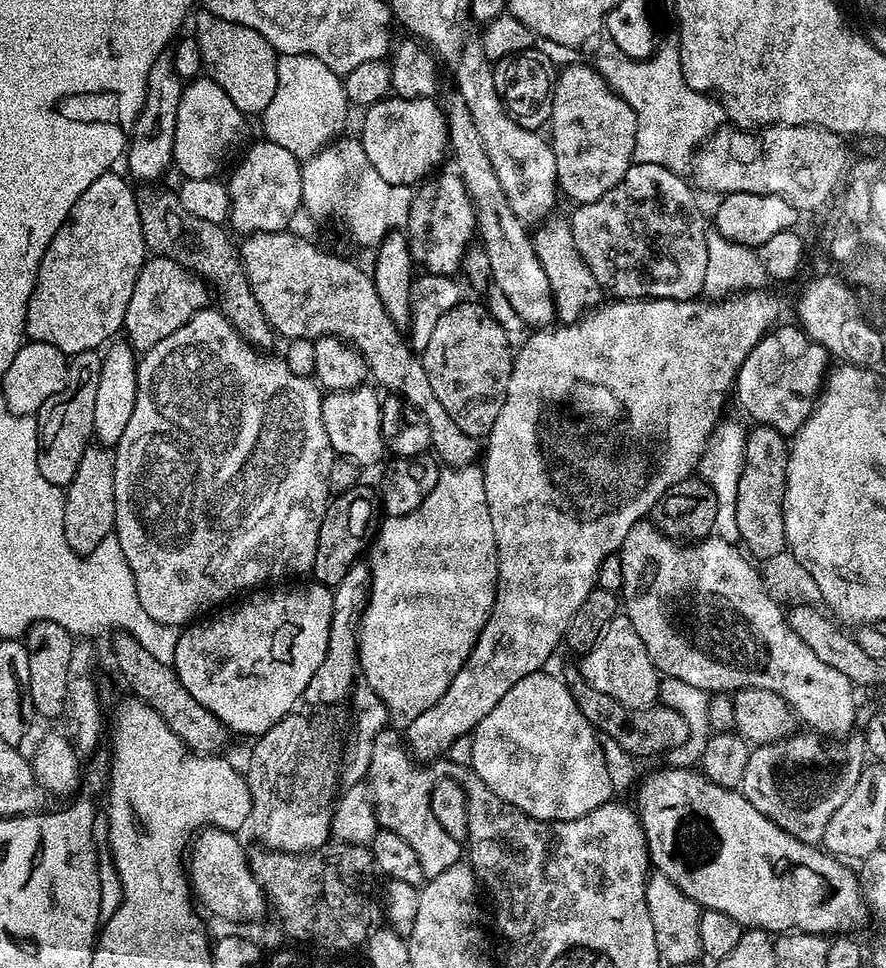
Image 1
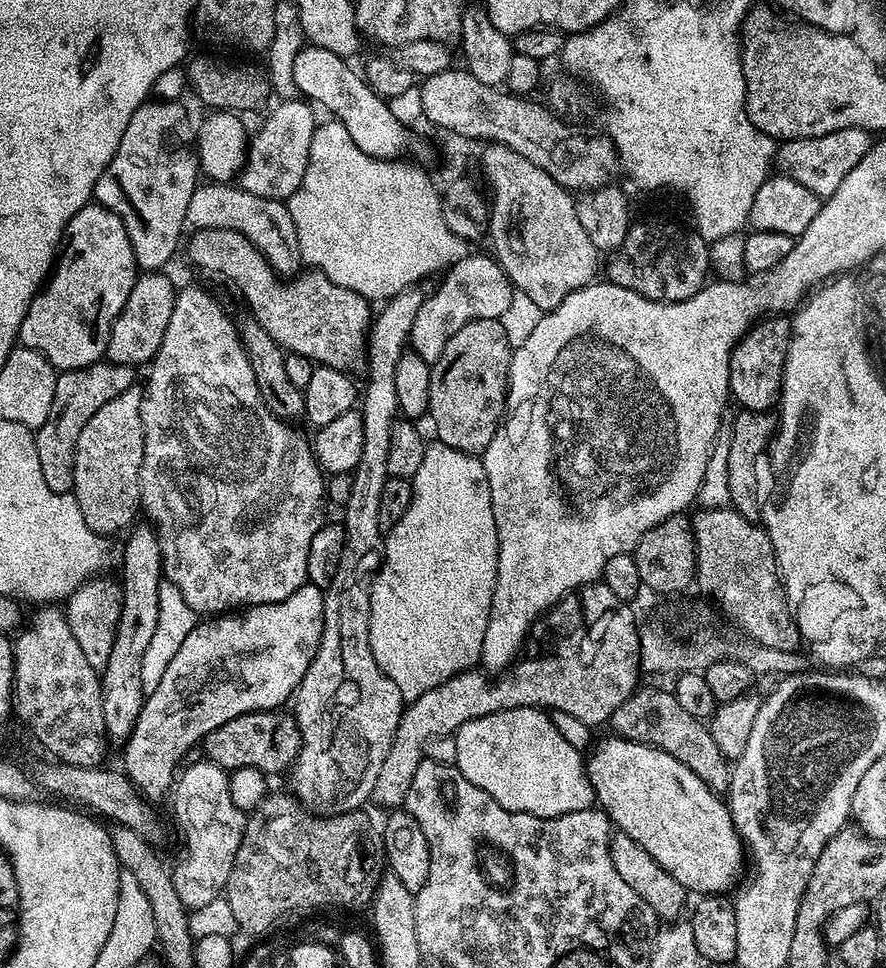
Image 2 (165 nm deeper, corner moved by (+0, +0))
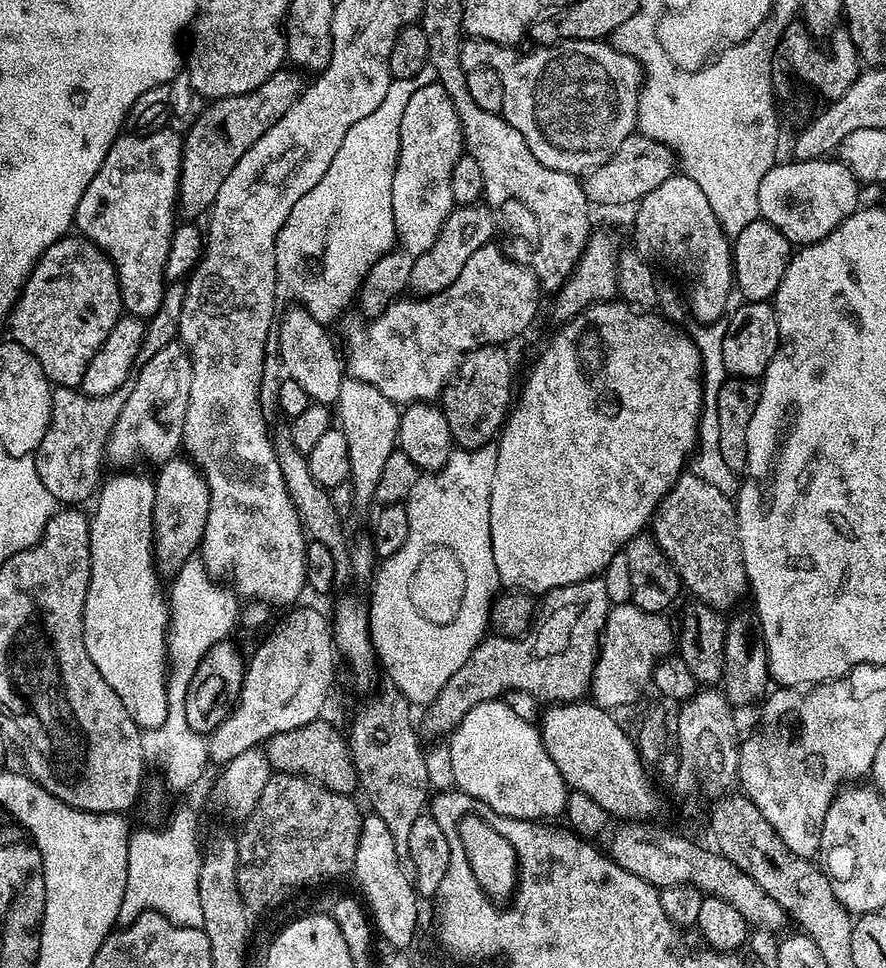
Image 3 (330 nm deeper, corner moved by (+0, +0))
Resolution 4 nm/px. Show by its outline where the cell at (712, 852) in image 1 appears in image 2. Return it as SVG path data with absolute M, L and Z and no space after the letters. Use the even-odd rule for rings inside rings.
M608 734L605 740L599 740L595 741L594 747L586 756L588 781L595 803L608 815L613 825L634 838L634 842L638 842L638 846L642 846L642 850L646 850L646 854L650 854L650 858L654 858L654 862L662 866L662 870L678 878L678 882L682 882L689 893L731 893L741 879L740 871L743 868L745 871L746 849L734 826L727 803L708 788L702 778L698 778L698 774L690 770L690 766L682 766L678 758L662 750L623 740L615 734Z

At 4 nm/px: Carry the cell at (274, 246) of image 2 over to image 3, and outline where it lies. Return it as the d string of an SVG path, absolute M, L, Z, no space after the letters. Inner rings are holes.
M299 306L292 309L279 321L280 353L278 358L282 363L286 376L298 382L299 386L309 396L311 403L325 406L335 405L339 387L346 377L346 368L342 356L336 353L336 344L332 341L329 329L320 324L308 311ZM281 323L281 324L280 324Z

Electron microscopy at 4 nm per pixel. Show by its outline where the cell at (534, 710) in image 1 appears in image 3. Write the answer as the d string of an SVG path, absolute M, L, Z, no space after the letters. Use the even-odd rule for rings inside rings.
M503 699L487 700L474 706L474 710L470 710L470 714L466 714L466 718L462 718L462 722L452 729L446 746L450 750L450 770L454 770L455 787L478 798L478 802L486 802L490 810L515 820L537 822L552 818L548 816L559 817L563 813L570 789L565 784L562 774L558 774L554 758L546 754L539 727L517 718L514 710L510 710L510 706L506 706Z

